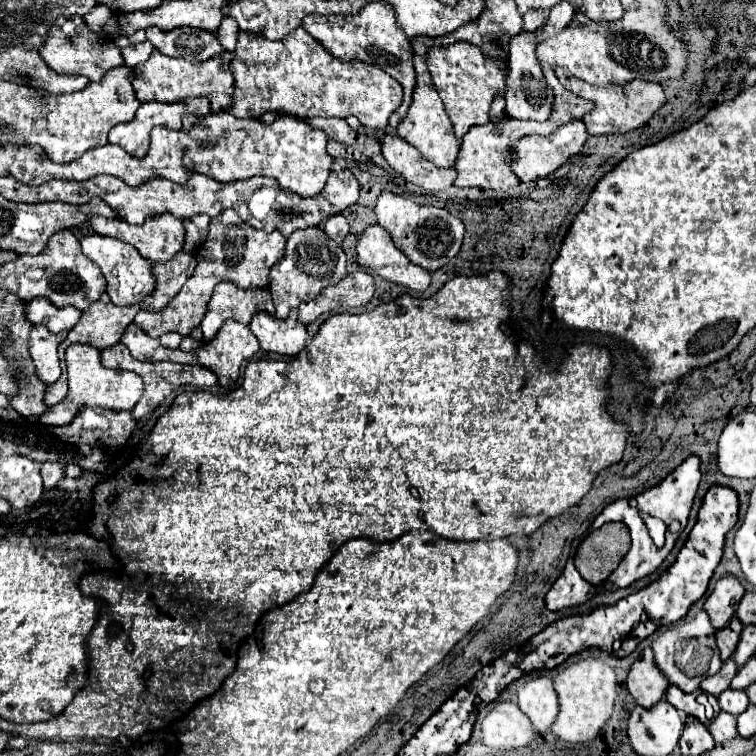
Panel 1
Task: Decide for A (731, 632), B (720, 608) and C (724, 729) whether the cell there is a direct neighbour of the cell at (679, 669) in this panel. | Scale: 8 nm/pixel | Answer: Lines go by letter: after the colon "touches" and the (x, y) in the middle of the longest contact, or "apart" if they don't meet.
A: touches (717, 647)
B: touches (709, 620)
C: apart

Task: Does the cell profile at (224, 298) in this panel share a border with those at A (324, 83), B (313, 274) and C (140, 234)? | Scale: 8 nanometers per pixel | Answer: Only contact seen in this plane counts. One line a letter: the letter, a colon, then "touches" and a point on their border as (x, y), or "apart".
A: apart
B: touches (272, 300)
C: apart

